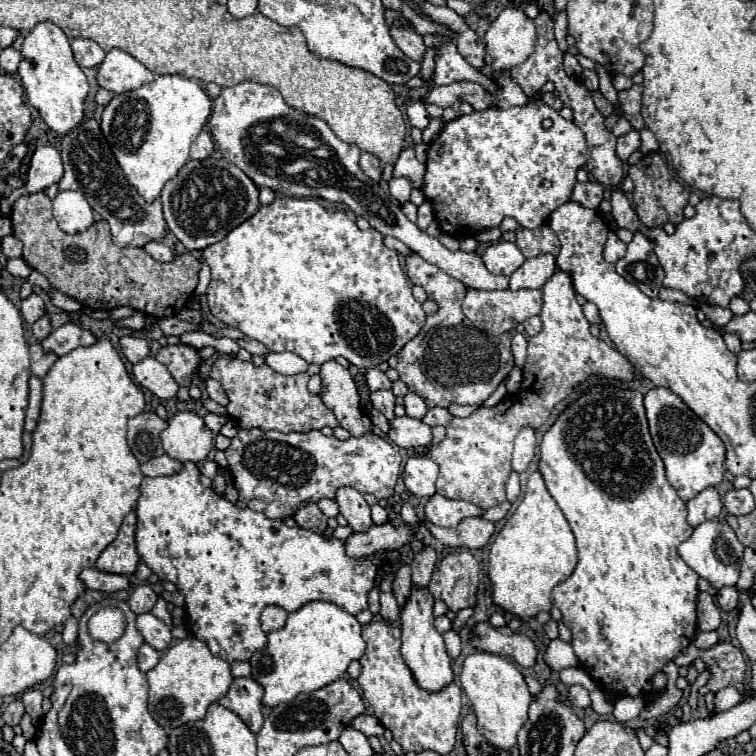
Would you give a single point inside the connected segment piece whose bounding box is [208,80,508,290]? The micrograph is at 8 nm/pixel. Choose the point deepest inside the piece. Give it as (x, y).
(254, 128)

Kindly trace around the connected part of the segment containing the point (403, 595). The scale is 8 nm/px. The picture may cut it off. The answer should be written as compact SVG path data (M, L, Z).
M400 564L398 572L396 572L396 578L394 578L394 586L392 586L392 592L394 592L394 596L396 596L400 606L404 606L408 596L410 596L410 584L412 584L410 566L408 564Z

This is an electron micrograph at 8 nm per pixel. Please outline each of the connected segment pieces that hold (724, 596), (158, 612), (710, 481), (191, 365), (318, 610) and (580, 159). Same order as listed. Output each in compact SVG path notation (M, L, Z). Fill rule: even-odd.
M732 586L730 588L720 588L718 594L716 594L716 602L726 612L734 610L738 606L738 590L732 588Z
M160 598L158 602L156 602L156 606L152 608L152 614L156 616L156 618L160 618L162 622L166 622L168 626L172 626L172 616L170 616L170 612L168 612L168 608L166 608L166 602Z
M652 388L644 396L646 416L654 446L664 460L666 476L678 496L688 502L708 486L716 486L724 476L724 444L722 440L668 388Z
M168 344L160 348L156 354L156 360L162 362L170 370L178 386L190 386L196 366L202 364L202 360L196 354L196 348L186 346L186 344L178 344L178 346Z
M308 602L296 612L288 614L284 628L268 634L268 644L256 650L248 660L252 678L264 688L264 706L278 706L294 700L298 694L314 692L328 686L346 674L352 660L364 654L362 628L358 620L330 602Z
M542 100L528 102L526 106L488 108L448 122L430 142L422 192L426 200L434 202L434 214L440 230L454 238L476 236L480 230L500 226L506 216L514 218L522 228L538 228L546 224L548 216L558 206L570 200L576 184L576 172L586 164L588 156L590 148L582 130L574 122L564 120ZM544 118L554 120L550 130L542 128ZM544 180L550 180L550 188L542 186Z

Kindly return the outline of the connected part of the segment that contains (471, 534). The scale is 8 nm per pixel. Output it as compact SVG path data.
M464 518L458 526L454 528L440 528L430 522L424 522L428 530L438 538L444 546L450 548L484 548L494 534L494 524L484 520L484 518Z

